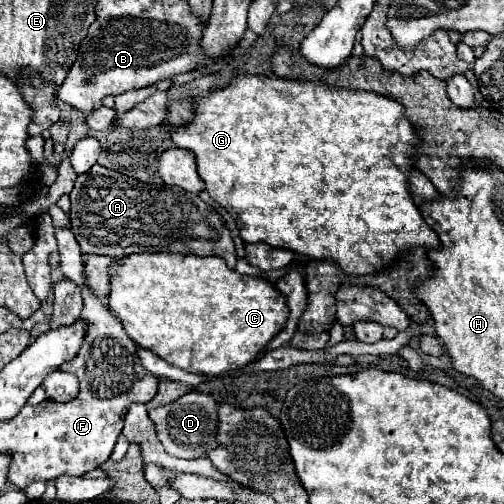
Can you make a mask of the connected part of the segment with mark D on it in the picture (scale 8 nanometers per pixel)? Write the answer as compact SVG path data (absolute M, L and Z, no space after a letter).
M190 390L186 396L154 408L148 412L150 420L156 426L158 440L166 448L170 456L176 458L186 458L186 460L196 460L196 458L206 458L210 450L218 446L216 442L216 432L218 432L218 402L212 394L200 392L200 390Z

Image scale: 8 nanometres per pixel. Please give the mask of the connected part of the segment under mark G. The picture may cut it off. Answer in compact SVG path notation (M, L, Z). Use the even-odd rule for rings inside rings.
M236 76L226 88L214 90L208 96L202 96L198 104L194 104L194 116L188 124L174 126L170 130L170 142L178 148L190 150L196 158L198 176L206 182L206 192L226 208L238 224L240 238L246 244L266 242L274 248L286 248L314 260L334 260L340 268L348 274L374 274L388 266L400 250L410 246L424 246L424 248L438 248L436 232L424 222L420 210L414 206L410 192L406 188L406 172L414 168L410 160L406 160L406 148L414 144L414 128L406 124L406 116L402 116L402 106L396 100L380 96L376 92L362 92L350 88L328 86L320 82L308 80L288 80L288 78L270 78L270 76Z

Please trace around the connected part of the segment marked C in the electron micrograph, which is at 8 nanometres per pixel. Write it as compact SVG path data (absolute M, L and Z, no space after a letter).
M140 252L140 254L130 254L126 258L118 258L112 262L110 266L110 294L108 294L108 310L122 322L124 330L128 332L128 336L140 346L146 348L150 352L154 352L156 356L160 356L162 360L166 360L172 366L178 366L186 372L202 372L202 374L224 374L224 372L234 372L240 370L242 366L254 362L262 348L282 330L282 324L286 324L286 304L282 304L282 294L266 280L262 278L252 278L252 276L244 276L236 270L230 270L226 266L226 262L218 256L192 256L192 254L180 254L180 252Z

